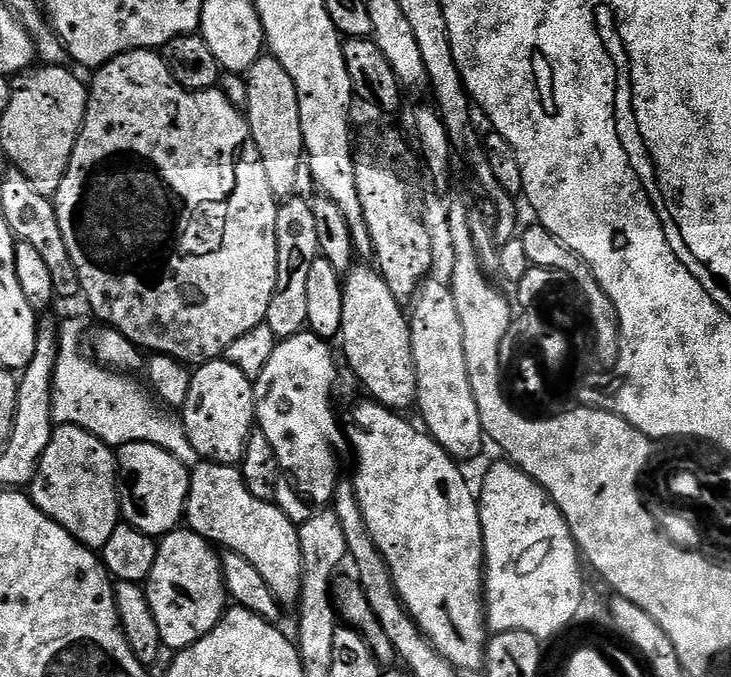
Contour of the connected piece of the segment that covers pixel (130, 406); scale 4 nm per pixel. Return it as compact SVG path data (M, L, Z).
M68 320L59 325L59 330L58 366L54 370L52 383L52 418L57 425L76 424L113 446L150 442L174 454L174 458L178 458L178 462L185 466L201 463L201 456L194 450L194 446L190 446L188 435L184 433L183 423L177 417L175 420L172 416L163 416L156 409L155 402L151 400L153 397L143 383L135 384L132 381L135 379L96 363L86 352L84 357L80 349L80 343L84 340L82 321Z

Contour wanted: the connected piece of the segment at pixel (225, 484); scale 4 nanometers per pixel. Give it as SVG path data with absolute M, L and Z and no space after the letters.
M204 462L198 471L200 488L192 486L188 490L187 527L213 545L237 552L262 574L281 605L295 605L300 599L300 575L304 573L304 563L300 534L297 525L292 525L293 517L276 508L275 503L256 500L254 494L246 490L239 467Z

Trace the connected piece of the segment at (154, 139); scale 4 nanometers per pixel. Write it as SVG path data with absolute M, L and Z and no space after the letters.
M139 48L118 54L110 62L95 69L93 76L96 77L92 84L90 80L84 125L76 139L62 186L58 186L54 197L58 226L62 226L62 238L66 238L70 262L74 262L74 270L78 270L83 299L88 299L93 314L104 320L100 322L109 328L117 328L131 344L145 353L148 351L148 354L173 356L185 366L199 366L210 360L221 359L230 342L242 338L242 334L264 323L266 310L270 310L270 298L274 298L274 286L278 282L278 201L270 190L270 181L260 161L258 146L254 146L247 115L234 110L234 106L230 106L219 90L187 92L170 74L163 55L156 50Z

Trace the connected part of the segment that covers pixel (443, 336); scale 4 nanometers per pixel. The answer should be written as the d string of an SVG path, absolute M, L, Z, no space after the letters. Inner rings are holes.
M429 278L425 280L420 291L416 293L411 301L410 307L410 334L412 335L412 353L414 354L414 366L416 367L416 403L415 407L420 408L420 416L424 419L423 427L433 440L439 442L442 450L446 450L449 456L457 462L468 460L471 456L479 454L482 450L482 436L484 435L484 427L482 426L482 418L478 418L478 402L474 402L474 390L470 390L470 374L466 374L466 350L462 350L462 321L458 319L458 310L454 310L454 294L451 287L447 283L444 284L437 278Z

